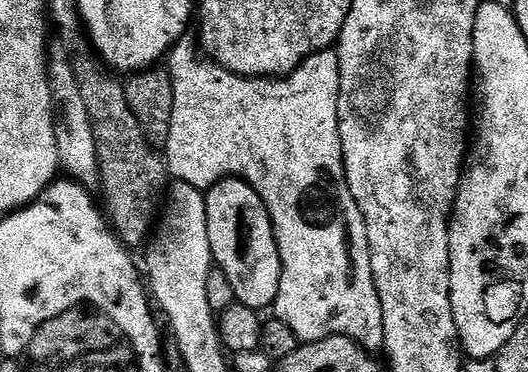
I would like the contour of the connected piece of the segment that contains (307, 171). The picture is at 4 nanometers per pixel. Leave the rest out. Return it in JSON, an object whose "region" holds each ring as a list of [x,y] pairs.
{"region":[[[334,48],[323,49],[312,57],[307,57],[293,72],[274,79],[270,77],[245,77],[230,69],[223,68],[214,60],[191,61],[184,69],[174,70],[175,106],[169,119],[171,134],[167,137],[165,156],[170,172],[178,180],[193,184],[204,191],[212,189],[225,177],[241,177],[248,181],[263,197],[267,210],[271,213],[271,222],[275,225],[275,238],[279,240],[279,254],[283,260],[283,278],[279,294],[273,306],[273,313],[278,320],[289,323],[298,334],[300,342],[320,341],[326,337],[353,337],[359,344],[372,351],[383,349],[383,298],[381,287],[375,282],[375,262],[371,255],[371,245],[367,242],[367,220],[361,207],[356,203],[353,191],[347,182],[347,168],[343,162],[343,143],[339,130],[341,110],[339,107],[339,88],[341,87],[341,67],[339,55]]]}

